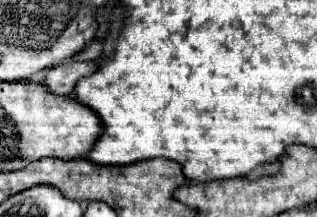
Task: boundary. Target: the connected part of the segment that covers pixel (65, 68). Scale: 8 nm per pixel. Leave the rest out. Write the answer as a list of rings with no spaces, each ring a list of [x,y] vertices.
[[[69,61],[53,67],[45,79],[45,85],[55,95],[73,95],[77,81],[81,77],[93,75],[97,69],[99,69],[97,61]]]

